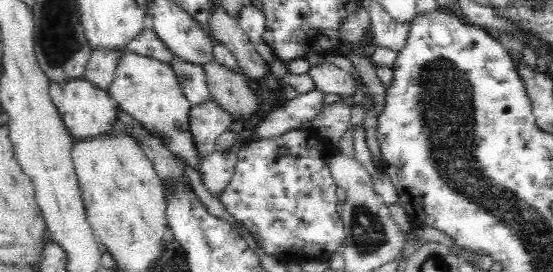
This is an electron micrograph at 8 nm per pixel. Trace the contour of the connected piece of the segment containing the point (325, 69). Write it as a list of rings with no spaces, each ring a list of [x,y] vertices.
[[[324,59],[322,63],[310,65],[306,74],[312,78],[315,87],[324,93],[340,93],[342,98],[351,100],[355,91],[355,82],[350,73],[344,69]]]

